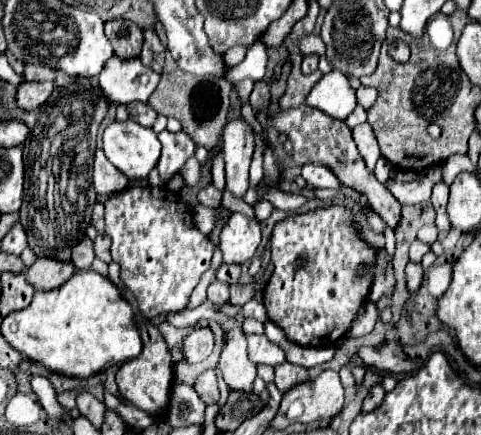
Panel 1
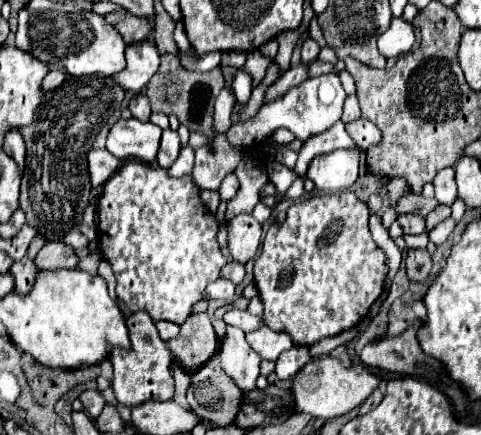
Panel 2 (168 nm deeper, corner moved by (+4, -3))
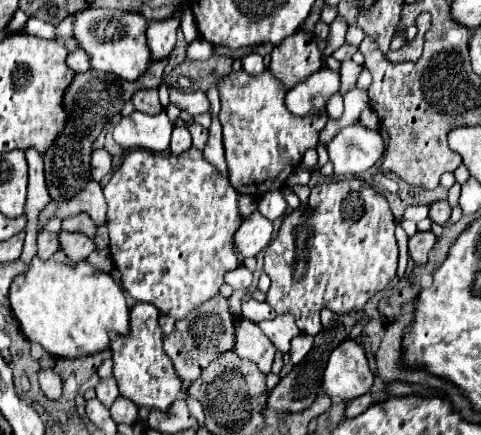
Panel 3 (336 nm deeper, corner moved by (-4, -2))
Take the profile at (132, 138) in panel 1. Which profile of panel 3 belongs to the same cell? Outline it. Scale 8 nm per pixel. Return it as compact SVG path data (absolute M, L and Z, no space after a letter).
M136 110L130 116L124 116L114 128L114 140L126 150L146 148L152 152L164 152L170 144L170 134L172 122L166 112L150 116Z

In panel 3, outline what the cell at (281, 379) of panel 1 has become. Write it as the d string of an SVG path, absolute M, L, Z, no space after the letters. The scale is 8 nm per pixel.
M298 334L292 338L292 348L290 348L290 360L294 364L300 364L304 360L304 356L310 352L314 338L308 334Z

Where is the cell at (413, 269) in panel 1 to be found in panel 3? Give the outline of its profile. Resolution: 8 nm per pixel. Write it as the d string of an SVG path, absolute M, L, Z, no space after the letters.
M432 230L428 232L416 232L410 242L408 242L408 252L410 252L410 258L416 262L416 264L426 264L428 262L428 252L432 250L436 242L436 236L432 234Z

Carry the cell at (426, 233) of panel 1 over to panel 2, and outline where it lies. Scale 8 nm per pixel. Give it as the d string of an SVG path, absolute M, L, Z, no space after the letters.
M442 205L434 207L434 209L426 215L426 233L430 233L438 223L446 221L448 217L450 217L450 207L442 207Z

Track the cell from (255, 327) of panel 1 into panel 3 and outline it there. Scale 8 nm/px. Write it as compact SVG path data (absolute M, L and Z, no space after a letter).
M250 298L242 306L242 318L248 318L256 324L262 320L270 320L272 316L276 316L276 312L272 312L272 306L268 302L260 302L256 298Z

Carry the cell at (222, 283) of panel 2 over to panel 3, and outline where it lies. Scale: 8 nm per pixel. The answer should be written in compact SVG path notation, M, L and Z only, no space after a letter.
M238 266L236 270L226 274L226 282L234 288L234 290L244 290L250 288L252 284L252 272L246 266Z

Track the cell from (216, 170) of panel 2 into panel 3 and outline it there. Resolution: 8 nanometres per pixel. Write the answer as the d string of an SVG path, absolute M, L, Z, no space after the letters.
M214 116L212 118L212 124L208 128L208 140L206 140L206 146L202 150L204 158L208 162L212 162L218 172L226 172L228 174L228 166L226 166L226 160L224 160L224 144L222 144L222 126L220 126L220 120Z

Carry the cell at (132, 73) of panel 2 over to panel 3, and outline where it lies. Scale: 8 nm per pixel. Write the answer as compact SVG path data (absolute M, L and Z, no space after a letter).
M170 16L168 20L150 22L150 26L148 26L148 44L150 44L152 60L160 60L160 58L168 56L174 50L178 26L180 26L180 20L176 16Z

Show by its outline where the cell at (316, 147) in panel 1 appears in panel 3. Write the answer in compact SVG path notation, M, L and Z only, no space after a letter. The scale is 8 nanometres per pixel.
M438 200L438 202L434 202L434 204L430 206L430 218L432 218L434 222L442 224L442 226L450 220L450 212L452 212L452 208L450 208L448 200Z

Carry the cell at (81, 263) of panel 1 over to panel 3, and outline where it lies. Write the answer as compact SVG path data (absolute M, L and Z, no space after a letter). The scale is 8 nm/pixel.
M76 214L76 216L70 216L70 218L64 218L62 220L62 230L68 230L68 232L82 232L90 238L94 238L96 234L96 224L92 222L92 218L88 214Z

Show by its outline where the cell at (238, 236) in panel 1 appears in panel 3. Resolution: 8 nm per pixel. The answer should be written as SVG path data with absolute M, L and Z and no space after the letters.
M254 212L252 216L244 218L242 226L236 232L236 248L242 256L256 256L262 252L274 232L274 224L264 218L260 212Z

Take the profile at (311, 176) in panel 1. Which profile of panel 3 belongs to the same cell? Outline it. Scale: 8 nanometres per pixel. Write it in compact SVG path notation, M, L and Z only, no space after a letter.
M354 124L342 128L328 146L334 172L358 176L372 168L384 154L384 138L376 130Z

